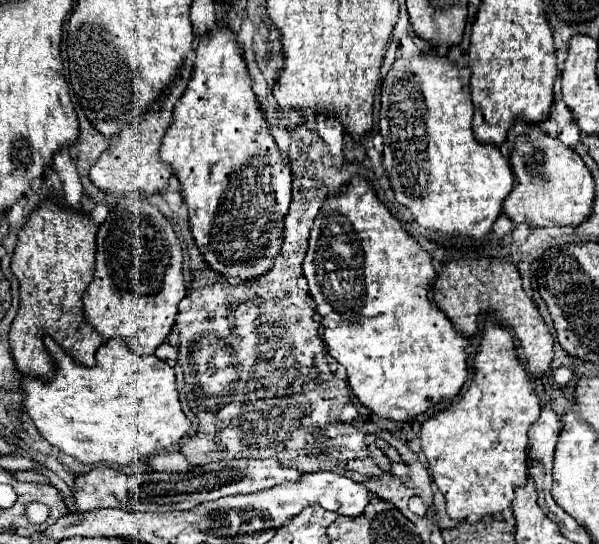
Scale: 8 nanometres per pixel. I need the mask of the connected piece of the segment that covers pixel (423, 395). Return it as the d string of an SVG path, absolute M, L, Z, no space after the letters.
M352 177L336 197L324 201L314 219L302 267L316 311L322 317L328 353L346 367L354 395L378 417L408 421L444 399L454 399L458 395L468 377L468 341L430 299L436 277L430 255L388 211L364 177Z

